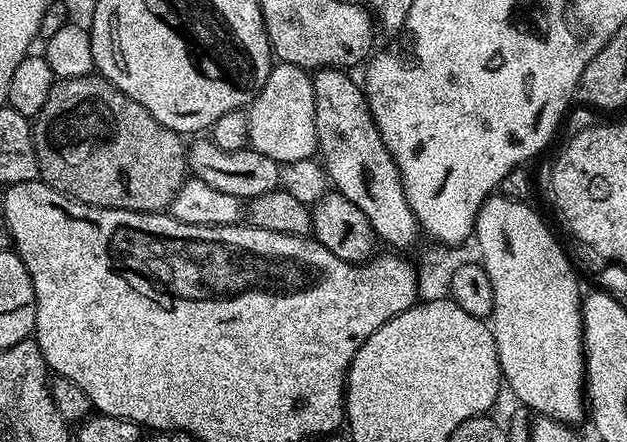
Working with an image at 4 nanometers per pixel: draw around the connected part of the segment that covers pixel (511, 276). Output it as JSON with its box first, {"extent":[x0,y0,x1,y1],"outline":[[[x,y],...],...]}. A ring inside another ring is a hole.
{"extent":[474,193,586,425],"outline":[[[501,193],[489,195],[482,202],[474,235],[482,250],[480,262],[492,281],[494,313],[492,330],[496,353],[500,361],[505,386],[519,399],[523,408],[539,411],[562,423],[578,425],[584,419],[584,384],[586,381],[586,356],[582,345],[583,292],[578,292],[578,279],[570,268],[570,259],[562,252],[550,227],[518,197]]]}

